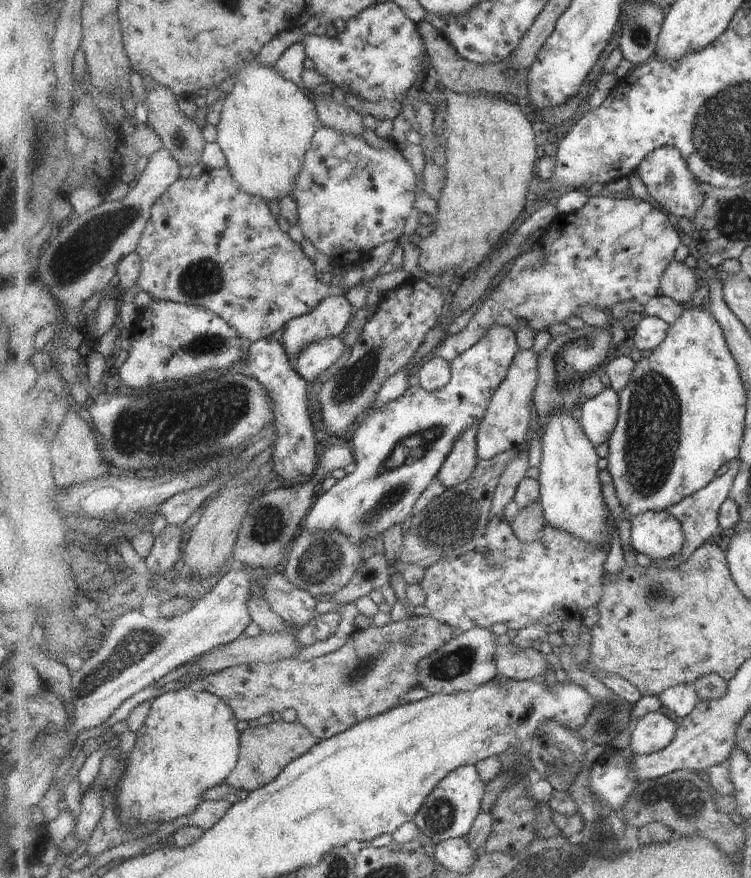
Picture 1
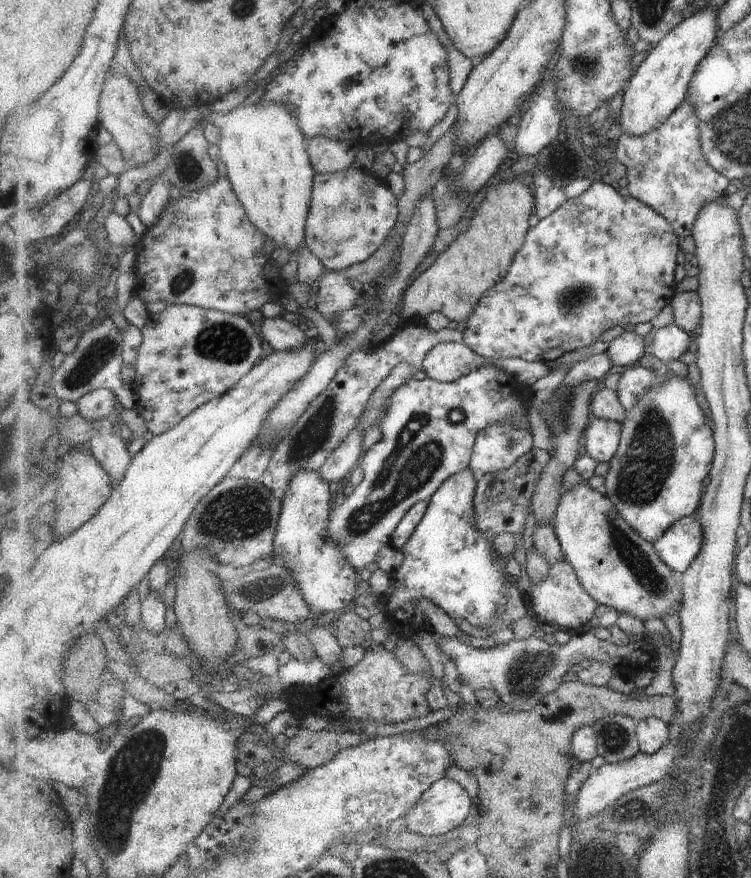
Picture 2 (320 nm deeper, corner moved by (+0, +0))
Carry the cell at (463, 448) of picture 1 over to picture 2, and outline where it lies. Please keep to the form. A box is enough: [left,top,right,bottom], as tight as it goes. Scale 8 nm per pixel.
[379,468,511,643]

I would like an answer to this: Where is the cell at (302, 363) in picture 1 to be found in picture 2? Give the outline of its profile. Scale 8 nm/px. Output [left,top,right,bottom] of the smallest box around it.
[261,316,309,352]

